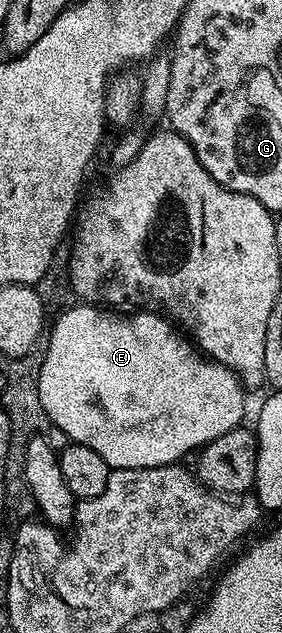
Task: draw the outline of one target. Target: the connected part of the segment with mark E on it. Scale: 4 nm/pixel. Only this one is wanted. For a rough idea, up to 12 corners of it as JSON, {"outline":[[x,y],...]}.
{"outline":[[76,305],[47,422],[109,468],[180,463],[246,388],[165,316]]}

